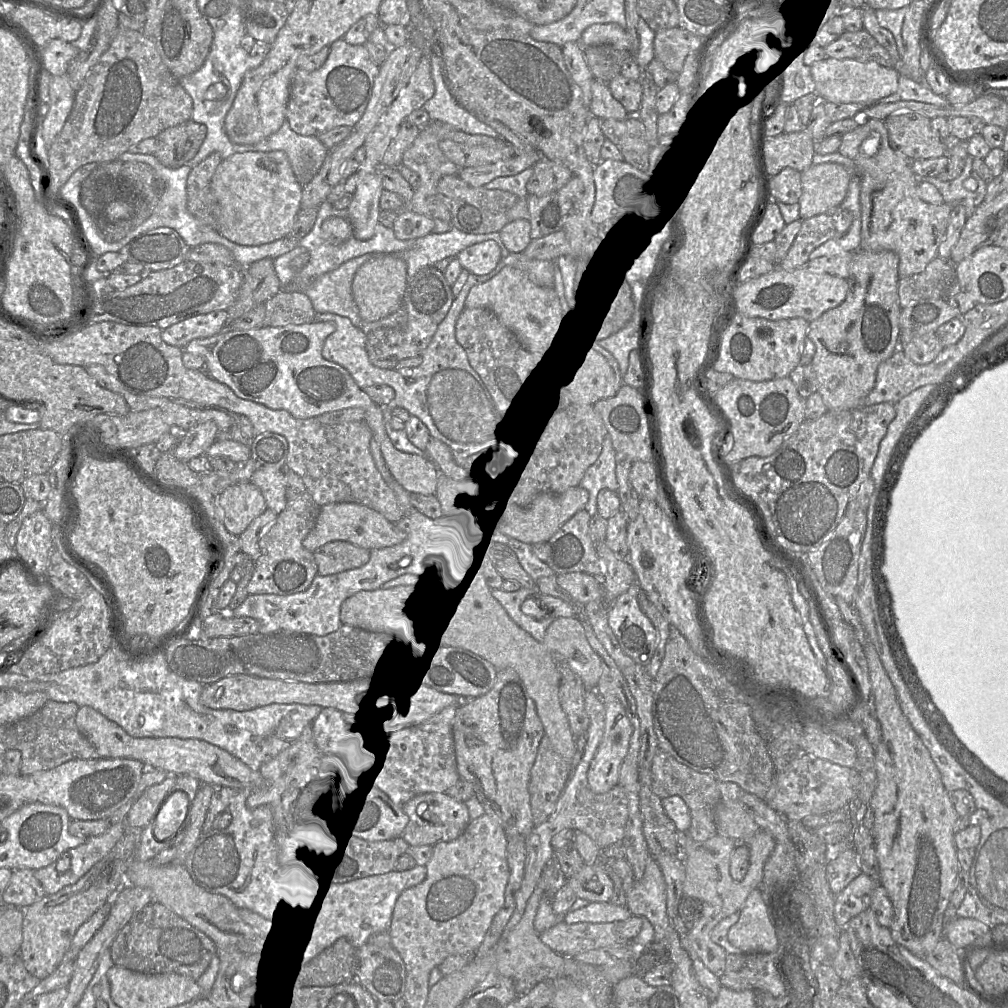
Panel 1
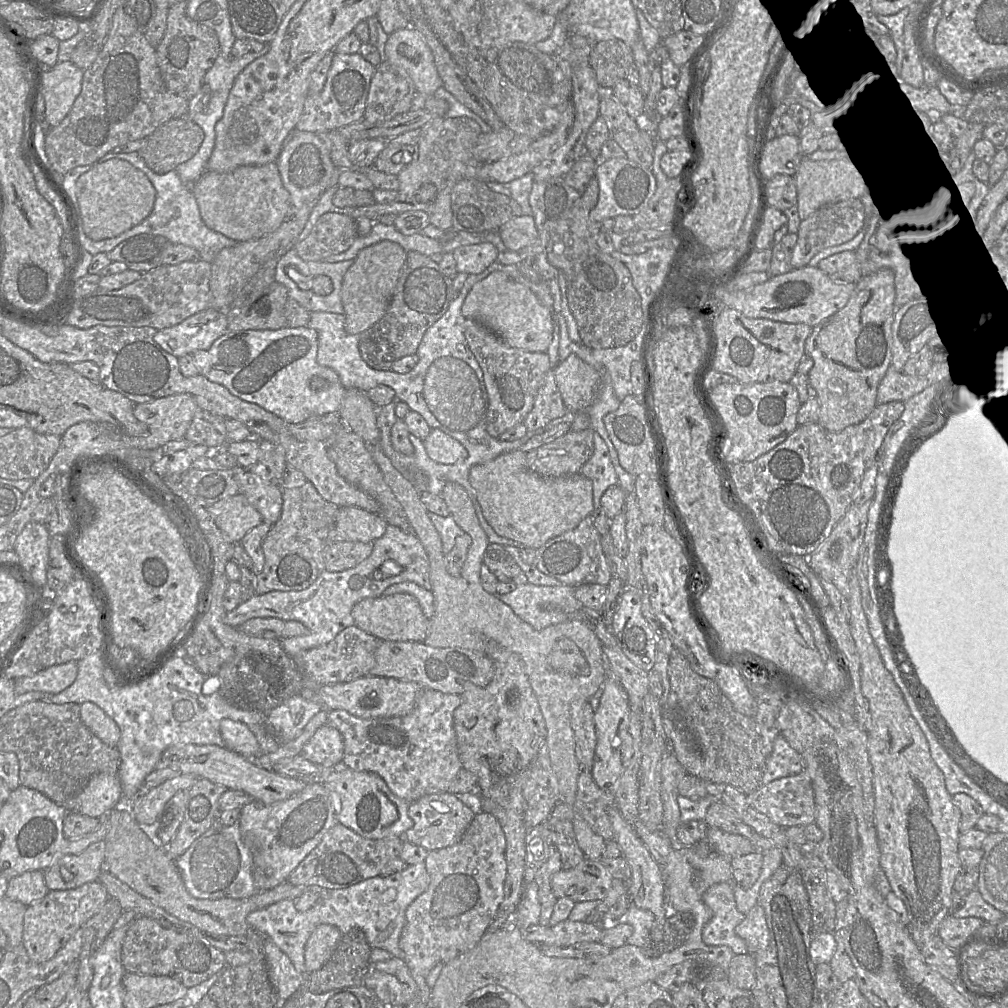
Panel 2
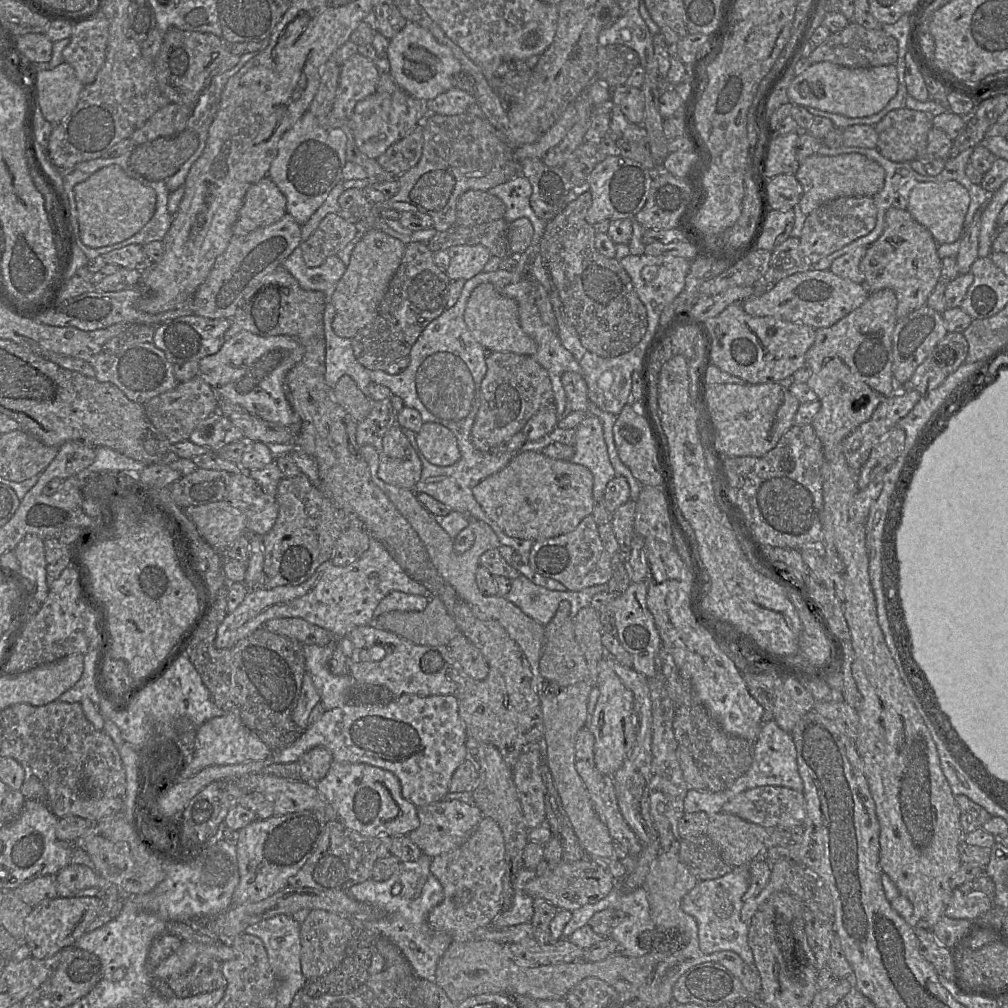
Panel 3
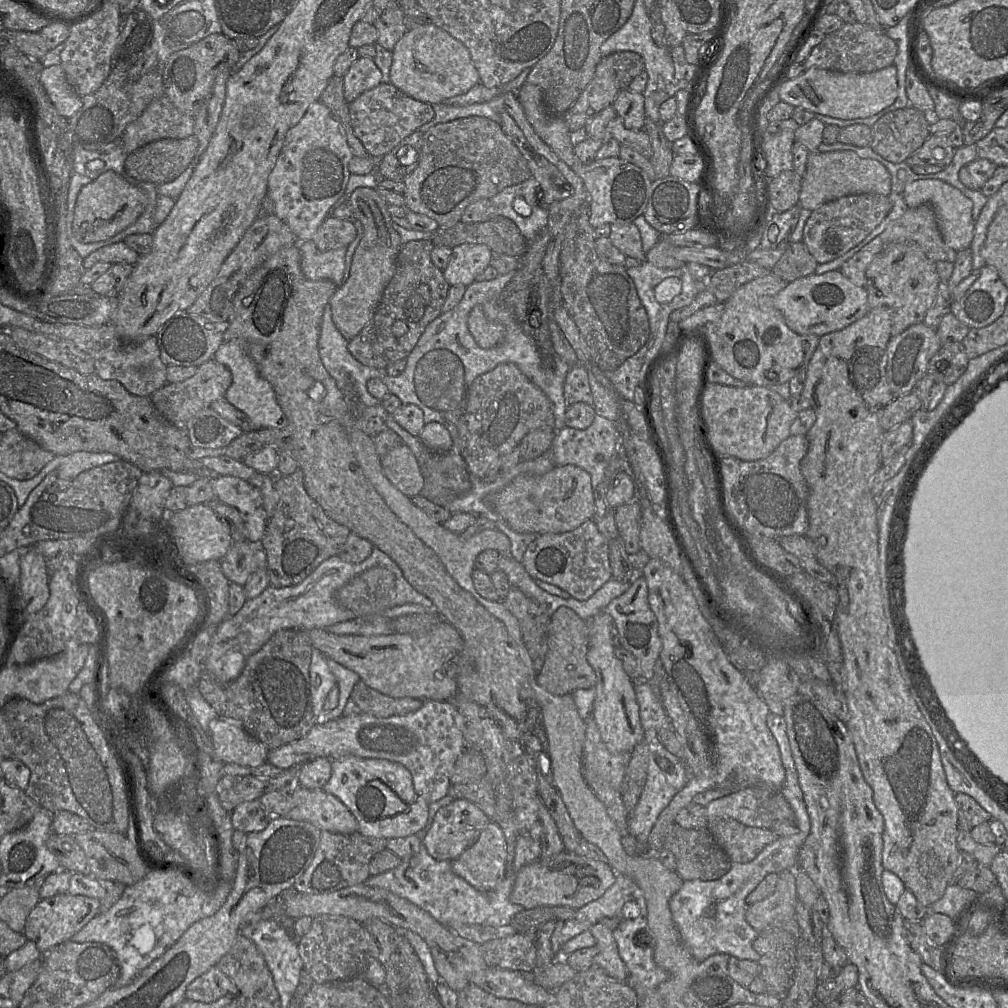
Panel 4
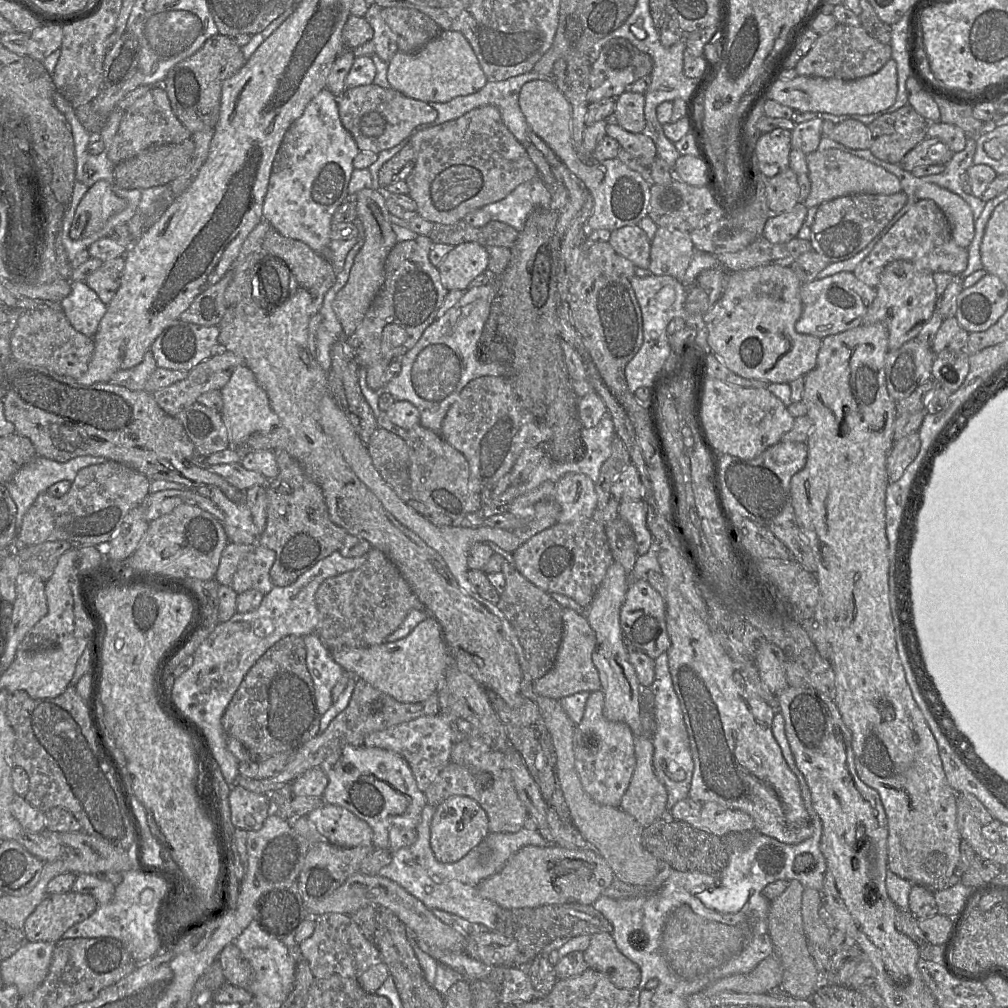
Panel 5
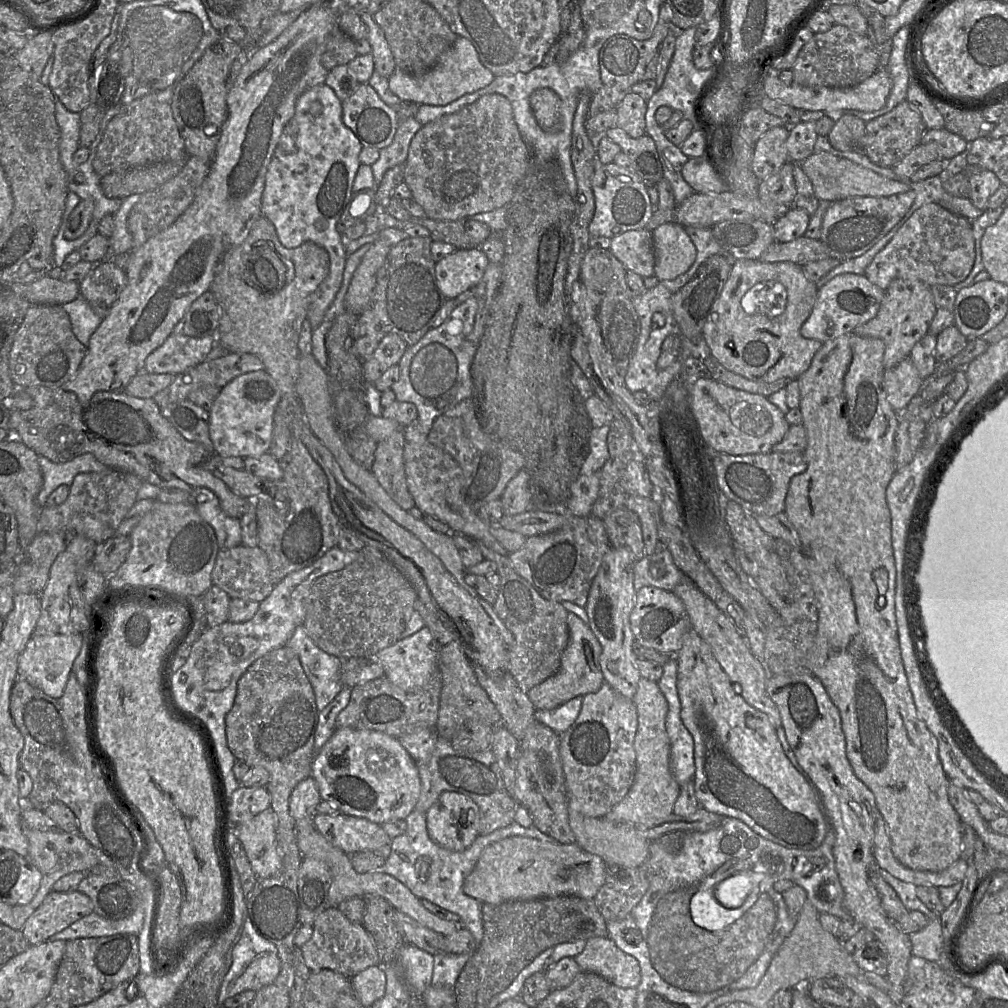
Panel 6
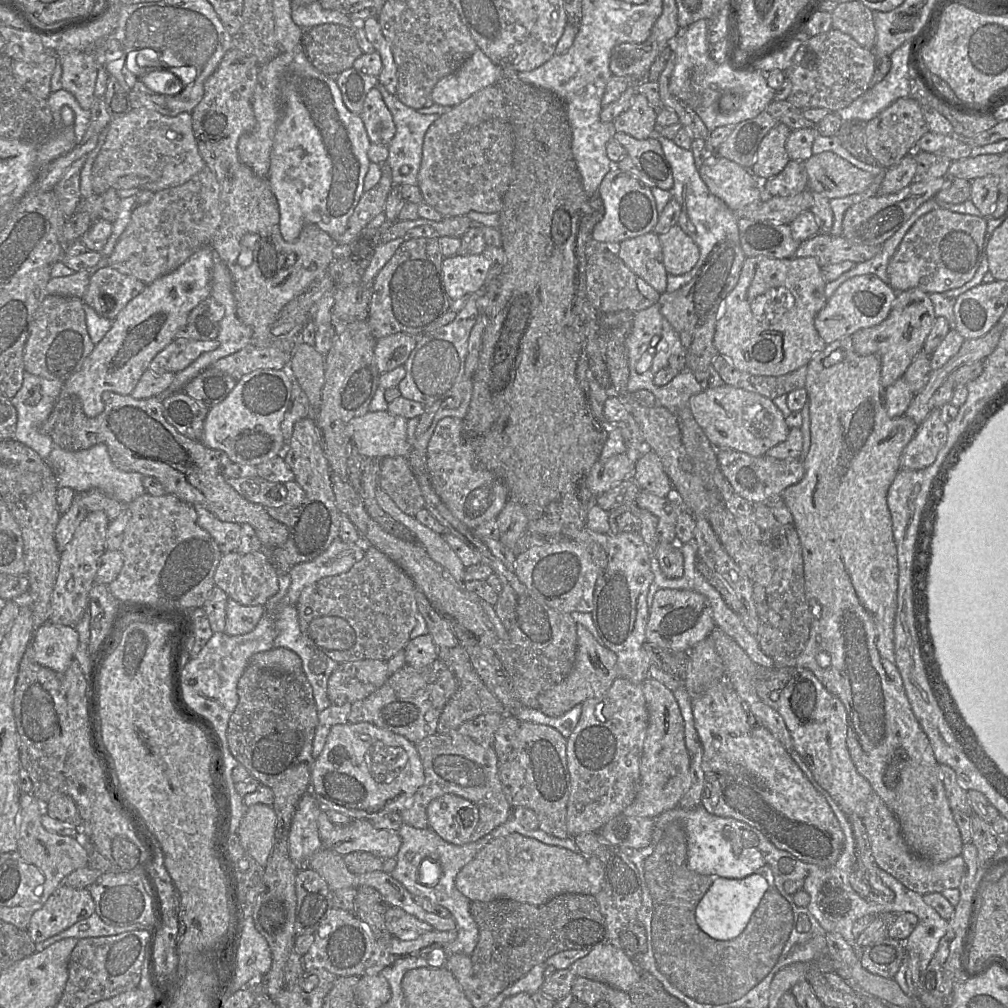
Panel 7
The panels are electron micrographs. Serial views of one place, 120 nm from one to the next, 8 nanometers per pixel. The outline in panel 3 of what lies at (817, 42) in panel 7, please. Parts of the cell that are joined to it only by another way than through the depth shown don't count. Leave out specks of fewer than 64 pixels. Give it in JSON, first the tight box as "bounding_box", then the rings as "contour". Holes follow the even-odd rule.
{"bounding_box":[808,21,898,68],"contour":[[[850,21],[844,29],[831,33],[808,57],[811,64],[828,61],[849,68],[895,65],[897,58],[898,43],[894,37],[882,29],[866,29],[854,21]]]}

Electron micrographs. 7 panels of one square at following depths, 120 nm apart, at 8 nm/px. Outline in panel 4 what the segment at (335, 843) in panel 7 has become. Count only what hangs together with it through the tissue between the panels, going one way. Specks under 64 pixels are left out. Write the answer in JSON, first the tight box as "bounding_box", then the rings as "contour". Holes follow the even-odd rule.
{"bounding_box":[288,783,357,834],"contour":[[[296,783],[288,789],[293,799],[288,818],[310,822],[321,831],[342,834],[357,832],[357,820],[336,796],[322,789],[307,789]]]}

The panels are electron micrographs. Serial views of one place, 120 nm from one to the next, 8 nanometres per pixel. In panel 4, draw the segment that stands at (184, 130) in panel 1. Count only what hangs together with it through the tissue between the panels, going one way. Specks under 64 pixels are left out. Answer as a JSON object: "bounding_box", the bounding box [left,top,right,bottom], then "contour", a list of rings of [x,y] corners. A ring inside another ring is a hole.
{"bounding_box":[125,135,198,185],"contour":[[[194,135],[151,142],[127,155],[125,172],[138,181],[156,185],[171,182],[193,161],[198,147]]]}

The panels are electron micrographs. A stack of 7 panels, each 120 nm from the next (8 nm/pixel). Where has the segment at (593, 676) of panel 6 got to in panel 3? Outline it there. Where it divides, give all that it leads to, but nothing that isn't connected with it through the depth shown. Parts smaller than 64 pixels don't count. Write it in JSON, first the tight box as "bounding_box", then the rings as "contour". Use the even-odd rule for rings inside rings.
{"bounding_box":[539,601,589,688],"contour":[[[567,601],[561,602],[551,621],[544,626],[545,643],[539,664],[541,675],[551,685],[558,685],[561,688],[583,681],[589,672],[585,655],[575,639],[570,612],[570,603]]]}

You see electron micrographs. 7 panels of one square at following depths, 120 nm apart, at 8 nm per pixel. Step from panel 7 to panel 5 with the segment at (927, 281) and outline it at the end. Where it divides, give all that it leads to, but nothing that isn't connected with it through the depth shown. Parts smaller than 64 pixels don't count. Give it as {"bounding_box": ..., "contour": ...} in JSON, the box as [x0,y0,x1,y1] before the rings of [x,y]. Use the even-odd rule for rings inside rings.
{"bounding_box":[854,200,968,288],"contour":[[[932,200],[916,201],[888,230],[872,251],[856,266],[854,276],[866,285],[876,288],[885,265],[894,260],[906,260],[917,267],[934,272],[962,275],[968,264],[968,249],[958,246],[951,234],[950,224],[943,211]]]}

